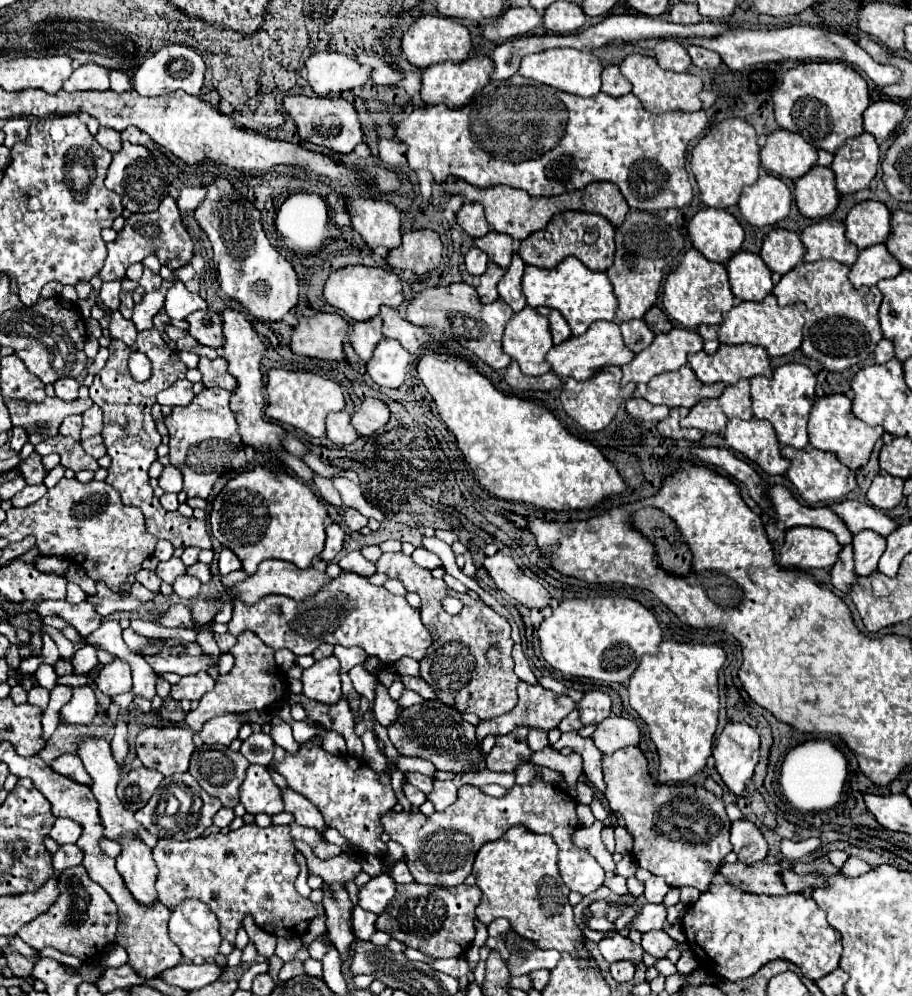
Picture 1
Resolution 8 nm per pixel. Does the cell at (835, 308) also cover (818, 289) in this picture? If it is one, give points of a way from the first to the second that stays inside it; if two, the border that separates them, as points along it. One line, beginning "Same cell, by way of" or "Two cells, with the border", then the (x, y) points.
Same cell, by way of (832, 293)

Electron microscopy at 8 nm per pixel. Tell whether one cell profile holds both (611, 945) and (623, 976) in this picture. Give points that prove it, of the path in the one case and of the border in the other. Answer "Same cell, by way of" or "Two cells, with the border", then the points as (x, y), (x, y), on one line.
Two cells, with the border (611, 965), (622, 963), (634, 965)

